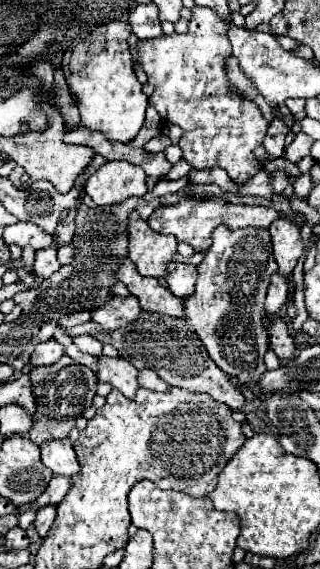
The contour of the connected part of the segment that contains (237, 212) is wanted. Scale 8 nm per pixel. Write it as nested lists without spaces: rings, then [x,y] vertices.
[[[181,195],[179,203],[161,205],[157,207],[151,217],[147,219],[149,227],[157,233],[175,235],[177,241],[189,243],[195,251],[205,253],[211,247],[211,233],[217,225],[227,225],[229,229],[245,229],[245,227],[261,227],[267,229],[271,221],[279,219],[281,213],[269,207],[253,207],[253,205],[233,205],[223,197],[195,197],[195,195]]]

